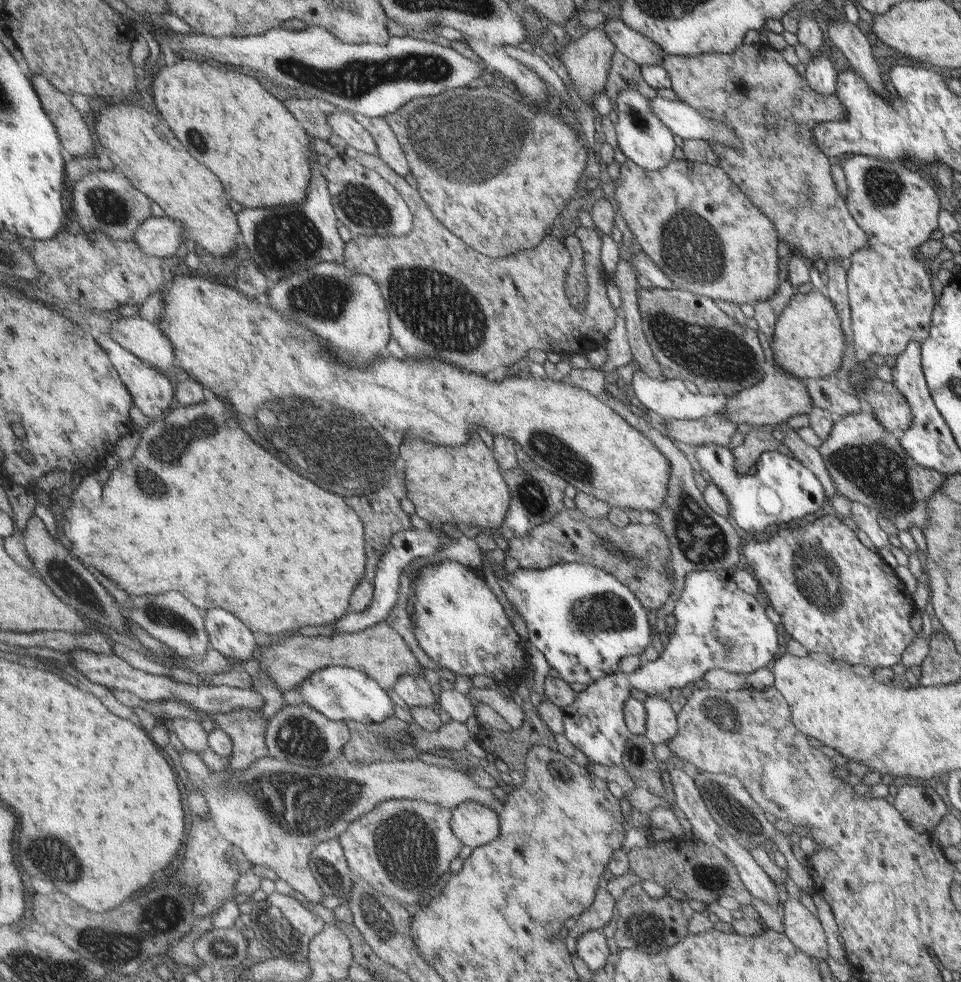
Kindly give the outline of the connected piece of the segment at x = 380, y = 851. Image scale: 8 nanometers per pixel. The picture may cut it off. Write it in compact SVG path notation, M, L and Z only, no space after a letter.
M395 799L383 801L371 812L363 813L340 836L353 880L363 880L377 894L391 897L401 904L423 903L428 889L437 878L441 878L427 876L427 872L447 872L449 860L453 860L461 850L461 842L449 826L451 811L424 800Z

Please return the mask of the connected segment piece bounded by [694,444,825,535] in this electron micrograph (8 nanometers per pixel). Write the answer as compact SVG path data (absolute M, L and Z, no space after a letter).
M711 444L695 446L695 448L694 456L699 466L709 474L711 483L722 492L722 495L726 498L731 518L745 532L756 532L756 535L758 535L767 526L785 524L785 522L791 522L791 520L799 520L799 518L803 518L807 514L817 513L817 510L821 509L823 500L825 500L825 489L822 487L821 481L806 465L802 465L793 456L785 456L785 454L781 454L775 450L765 450L755 462L756 472L752 476L749 476L748 473L739 475L734 471L734 458L731 450Z

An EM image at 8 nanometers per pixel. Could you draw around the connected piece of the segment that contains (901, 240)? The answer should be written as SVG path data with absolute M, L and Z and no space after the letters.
M849 155L839 164L846 180L847 210L857 226L866 233L867 247L860 248L849 256L849 269L846 271L848 305L850 306L850 327L854 338L854 353L859 364L877 354L883 358L895 358L903 352L907 342L920 344L930 335L930 320L936 302L931 293L930 274L925 272L923 261L917 258L916 250L937 229L939 200L931 186L915 172L901 163L893 163L866 157Z

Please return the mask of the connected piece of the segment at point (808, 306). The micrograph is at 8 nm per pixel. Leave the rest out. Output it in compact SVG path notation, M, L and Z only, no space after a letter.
M815 288L809 294L797 293L789 299L768 340L774 364L803 382L835 374L841 366L841 354L846 346L834 305Z

